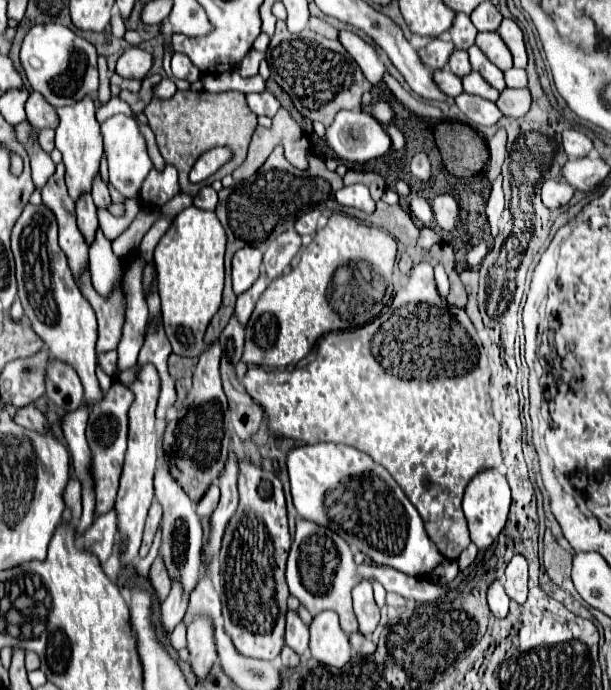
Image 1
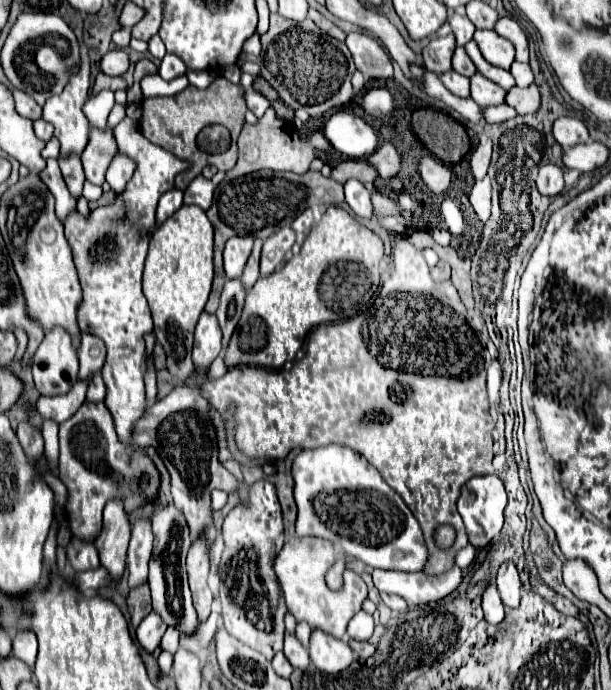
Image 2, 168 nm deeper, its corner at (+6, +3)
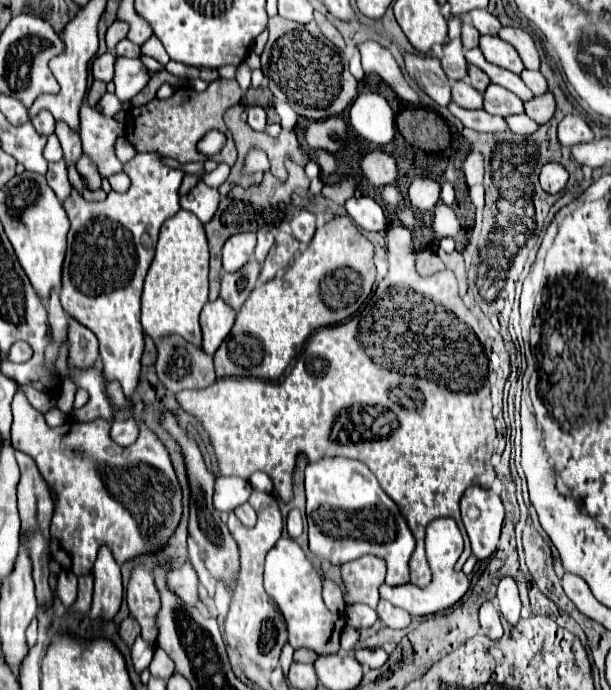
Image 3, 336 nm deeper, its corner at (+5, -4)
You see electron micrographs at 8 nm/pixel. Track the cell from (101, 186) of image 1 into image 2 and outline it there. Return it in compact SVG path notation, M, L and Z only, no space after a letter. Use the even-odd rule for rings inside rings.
M92 128L86 152L82 152L82 166L84 166L84 174L88 182L96 186L104 184L104 172L110 160L114 158L116 150L118 146L116 146L116 140L110 128L106 128L104 132Z

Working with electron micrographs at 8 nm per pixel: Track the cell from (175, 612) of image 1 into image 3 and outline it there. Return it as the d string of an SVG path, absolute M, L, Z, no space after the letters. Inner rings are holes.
M137 639L131 647L131 661L133 661L133 667L137 673L141 673L143 669L149 667L153 659L153 651L151 647L147 647L147 643L143 643L143 639Z

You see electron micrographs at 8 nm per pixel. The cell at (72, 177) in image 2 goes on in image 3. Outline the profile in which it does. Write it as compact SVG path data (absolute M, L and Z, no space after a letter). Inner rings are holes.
M57 121L55 123L55 135L57 135L57 139L59 139L61 147L63 147L67 165L77 163L77 159L81 157L81 139L79 139L79 133L73 131L67 123Z

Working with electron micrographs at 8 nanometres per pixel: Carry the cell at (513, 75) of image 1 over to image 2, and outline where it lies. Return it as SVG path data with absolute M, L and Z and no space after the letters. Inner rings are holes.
M514 62L512 68L510 68L510 74L514 76L516 80L516 86L530 86L534 82L534 74L530 70L528 64L520 64L520 62Z

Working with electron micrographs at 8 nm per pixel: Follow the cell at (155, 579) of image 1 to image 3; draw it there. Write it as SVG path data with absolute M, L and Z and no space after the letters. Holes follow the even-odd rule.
M125 619L125 621L119 625L119 635L121 635L121 639L127 643L127 647L131 647L133 641L139 637L139 625L135 625L133 619Z

